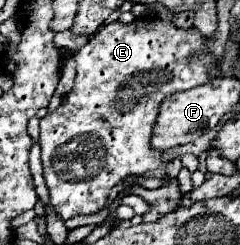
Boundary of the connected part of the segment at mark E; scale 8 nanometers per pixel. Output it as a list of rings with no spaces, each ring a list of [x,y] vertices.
[[[141,17],[129,25],[115,21],[101,27],[99,33],[93,35],[79,53],[75,53],[75,61],[77,77],[73,89],[63,97],[65,103],[41,119],[41,159],[45,183],[51,193],[51,205],[63,221],[75,215],[99,213],[117,181],[127,175],[151,173],[161,165],[161,151],[153,151],[149,145],[159,103],[177,91],[193,89],[209,81],[209,65],[215,65],[215,59],[207,51],[197,29],[179,29],[157,17]]]

